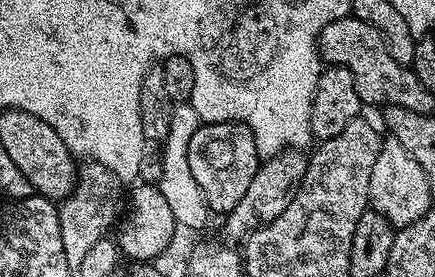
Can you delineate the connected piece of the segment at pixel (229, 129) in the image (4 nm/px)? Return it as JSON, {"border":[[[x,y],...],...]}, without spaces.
{"border":[[[201,123],[187,144],[187,165],[191,165],[195,185],[203,189],[210,212],[217,214],[218,211],[221,217],[228,215],[247,194],[259,166],[253,131],[242,123]]]}

